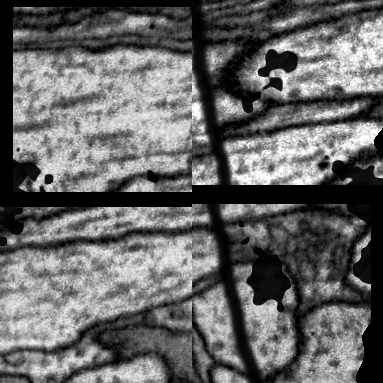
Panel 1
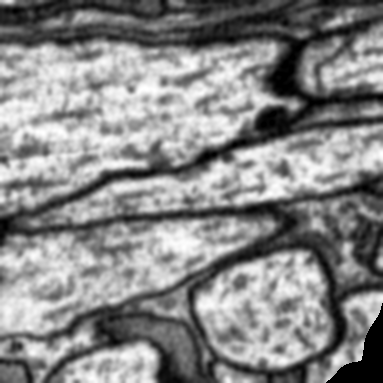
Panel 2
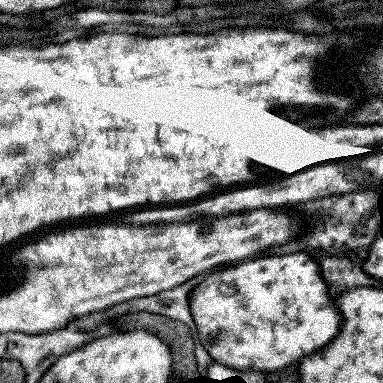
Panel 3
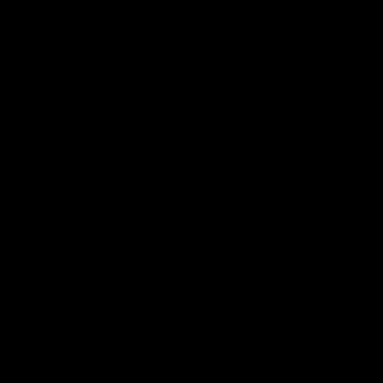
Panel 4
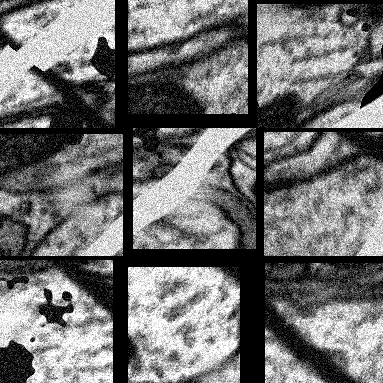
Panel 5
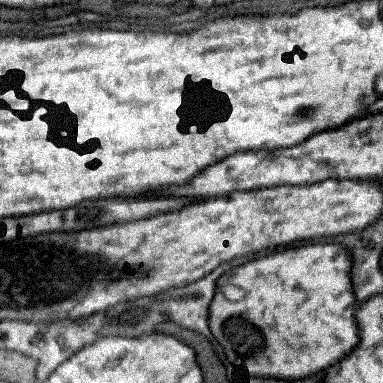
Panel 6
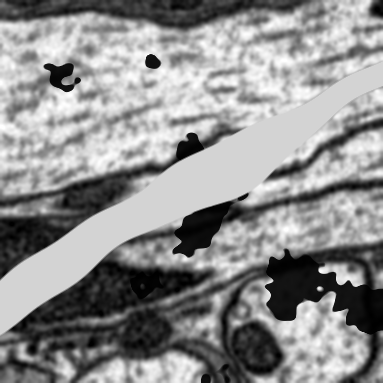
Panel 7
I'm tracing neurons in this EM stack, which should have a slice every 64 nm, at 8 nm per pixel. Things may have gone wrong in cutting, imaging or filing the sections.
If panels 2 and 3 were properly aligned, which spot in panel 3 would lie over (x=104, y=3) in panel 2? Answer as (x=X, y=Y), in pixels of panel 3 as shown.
(x=110, y=2)

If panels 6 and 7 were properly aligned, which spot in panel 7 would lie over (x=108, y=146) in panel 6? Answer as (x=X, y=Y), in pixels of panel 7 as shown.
(x=98, y=132)

